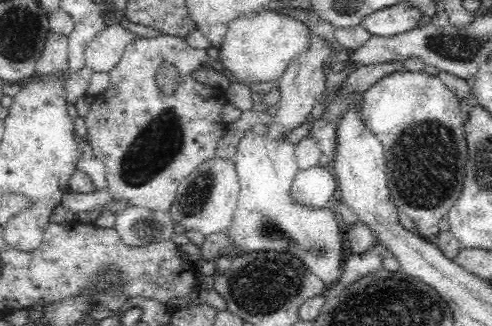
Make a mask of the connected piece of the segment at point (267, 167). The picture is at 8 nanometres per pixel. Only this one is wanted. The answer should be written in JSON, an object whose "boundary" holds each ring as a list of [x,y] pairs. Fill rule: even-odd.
{"boundary":[[[253,126],[250,129],[246,129],[242,133],[237,145],[237,151],[235,153],[234,161],[234,170],[236,170],[236,175],[238,176],[238,181],[240,184],[239,195],[237,199],[237,207],[235,209],[235,214],[233,215],[232,223],[229,225],[229,236],[234,240],[234,244],[238,245],[240,252],[236,252],[233,255],[238,255],[238,253],[247,252],[270,252],[275,250],[278,252],[286,252],[286,254],[294,256],[294,258],[300,259],[300,262],[304,262],[304,266],[315,276],[318,277],[329,289],[333,288],[340,278],[340,261],[342,261],[342,253],[345,250],[344,245],[342,244],[342,239],[340,238],[340,229],[338,228],[338,223],[334,220],[334,209],[331,205],[328,205],[321,209],[314,209],[310,206],[302,206],[298,202],[292,201],[291,195],[288,195],[290,187],[292,185],[293,179],[296,177],[298,171],[297,166],[297,157],[295,156],[295,146],[291,142],[286,141],[285,138],[274,139],[268,134],[268,130],[264,132],[256,132],[253,129]]]}

